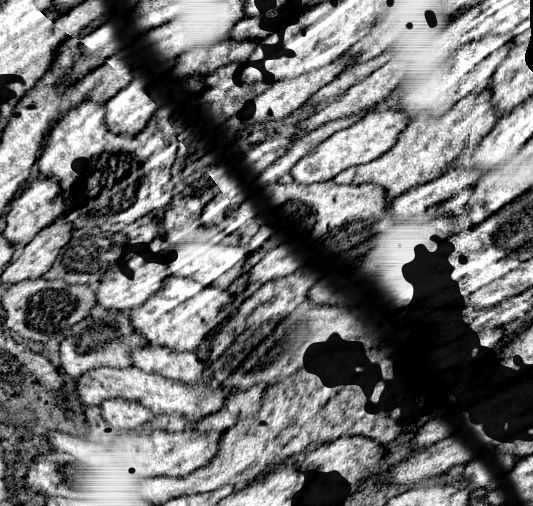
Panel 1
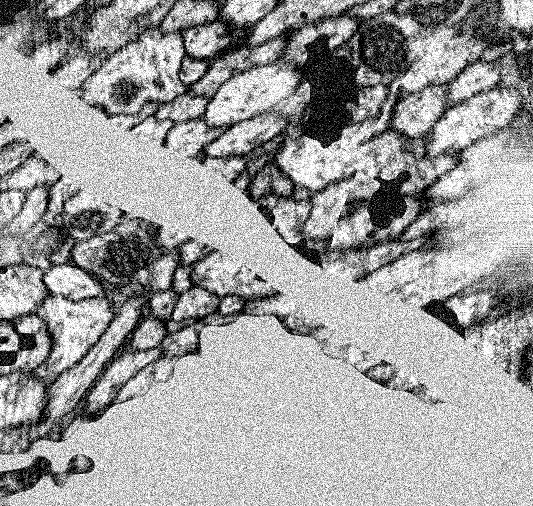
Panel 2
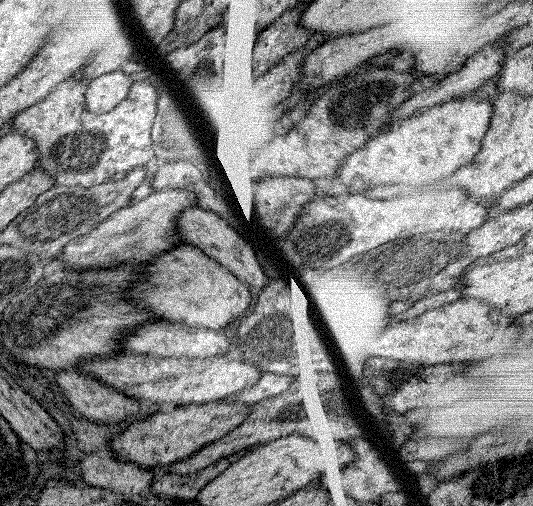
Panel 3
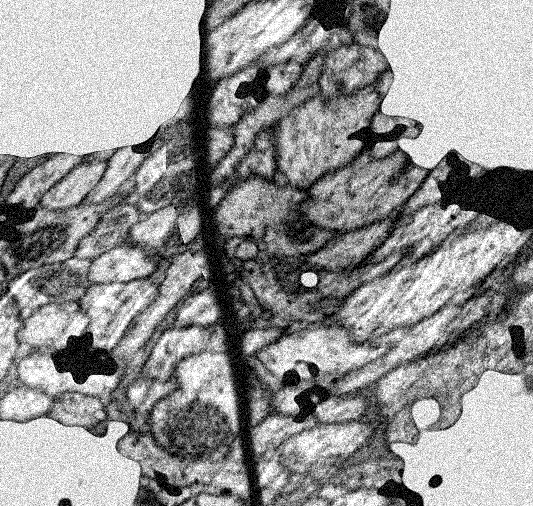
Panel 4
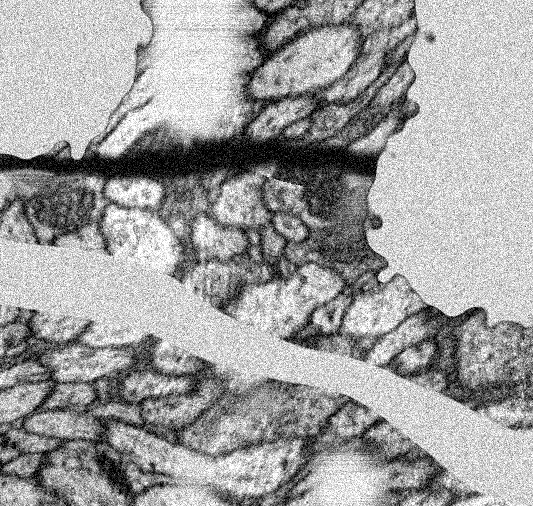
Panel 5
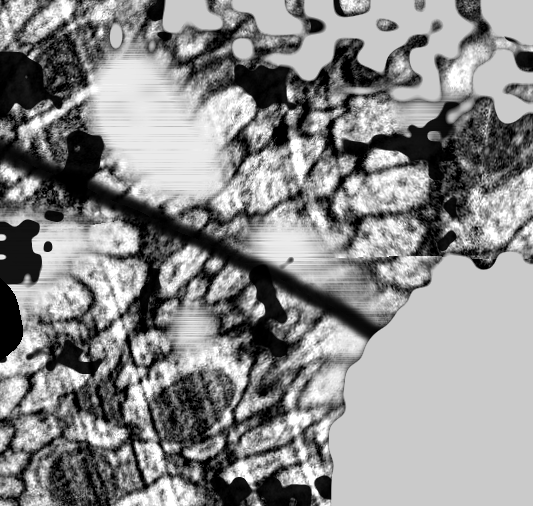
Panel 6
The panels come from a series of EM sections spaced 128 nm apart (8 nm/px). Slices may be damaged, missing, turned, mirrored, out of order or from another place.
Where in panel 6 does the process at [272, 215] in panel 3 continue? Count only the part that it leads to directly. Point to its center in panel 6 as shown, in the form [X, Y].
[234, 277]

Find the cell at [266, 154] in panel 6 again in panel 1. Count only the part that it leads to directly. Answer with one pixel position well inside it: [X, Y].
[358, 145]

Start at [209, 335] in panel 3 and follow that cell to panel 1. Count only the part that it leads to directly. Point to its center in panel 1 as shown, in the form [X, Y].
[179, 368]

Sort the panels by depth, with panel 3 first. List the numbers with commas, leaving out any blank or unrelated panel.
3, 1, 5, 4, 2, 6

